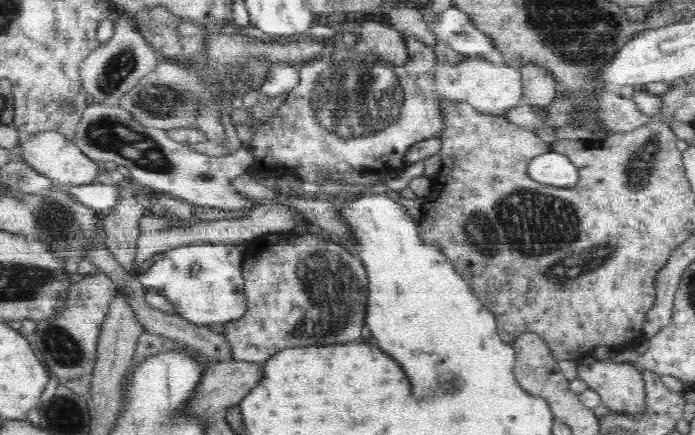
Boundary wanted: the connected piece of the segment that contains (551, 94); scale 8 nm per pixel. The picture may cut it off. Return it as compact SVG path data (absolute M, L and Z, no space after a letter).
M528 63L520 68L522 80L522 104L536 107L547 113L556 98L556 79L543 65Z

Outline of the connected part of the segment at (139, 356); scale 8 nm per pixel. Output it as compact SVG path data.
M144 329L136 341L135 355L125 372L123 382L128 382L132 378L134 370L138 368L138 365L142 365L148 356L156 356L156 354L162 354L168 350L180 350L180 348L182 348L180 343Z

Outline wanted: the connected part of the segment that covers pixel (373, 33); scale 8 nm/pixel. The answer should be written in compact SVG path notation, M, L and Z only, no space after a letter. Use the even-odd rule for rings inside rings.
M373 20L362 21L358 38L363 47L394 66L402 66L408 60L405 39L392 26Z

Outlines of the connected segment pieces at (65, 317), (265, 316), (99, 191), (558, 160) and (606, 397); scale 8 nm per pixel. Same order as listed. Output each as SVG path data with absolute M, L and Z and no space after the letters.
M94 271L92 274L75 278L68 288L68 299L63 310L56 317L36 322L36 348L42 354L42 360L46 362L48 370L56 376L60 384L83 377L90 379L97 362L96 346L100 330L117 290L115 281L110 280L103 272Z
M288 232L267 233L261 237L255 237L246 243L246 248L242 252L243 267L242 274L244 279L244 290L246 293L247 310L244 316L230 323L224 323L224 331L222 334L227 338L231 350L231 360L244 360L244 362L264 364L271 356L278 351L292 347L308 347L308 346L328 346L328 344L346 344L352 342L354 338L362 336L362 328L364 328L364 314L366 314L366 294L368 294L368 277L366 269L361 260L352 253L347 244L338 245L326 239L319 239L317 236L302 235L302 237L294 237L288 235Z
M99 182L70 186L64 190L70 192L70 195L80 204L92 208L101 214L114 208L118 204L118 196L120 196L120 189L116 189L116 186Z
M554 150L532 158L527 171L528 176L541 186L572 188L579 180L574 163L566 155Z
M583 359L578 363L578 376L589 388L597 392L609 411L634 415L637 417L645 409L645 382L642 372L628 363L616 363L612 360Z

